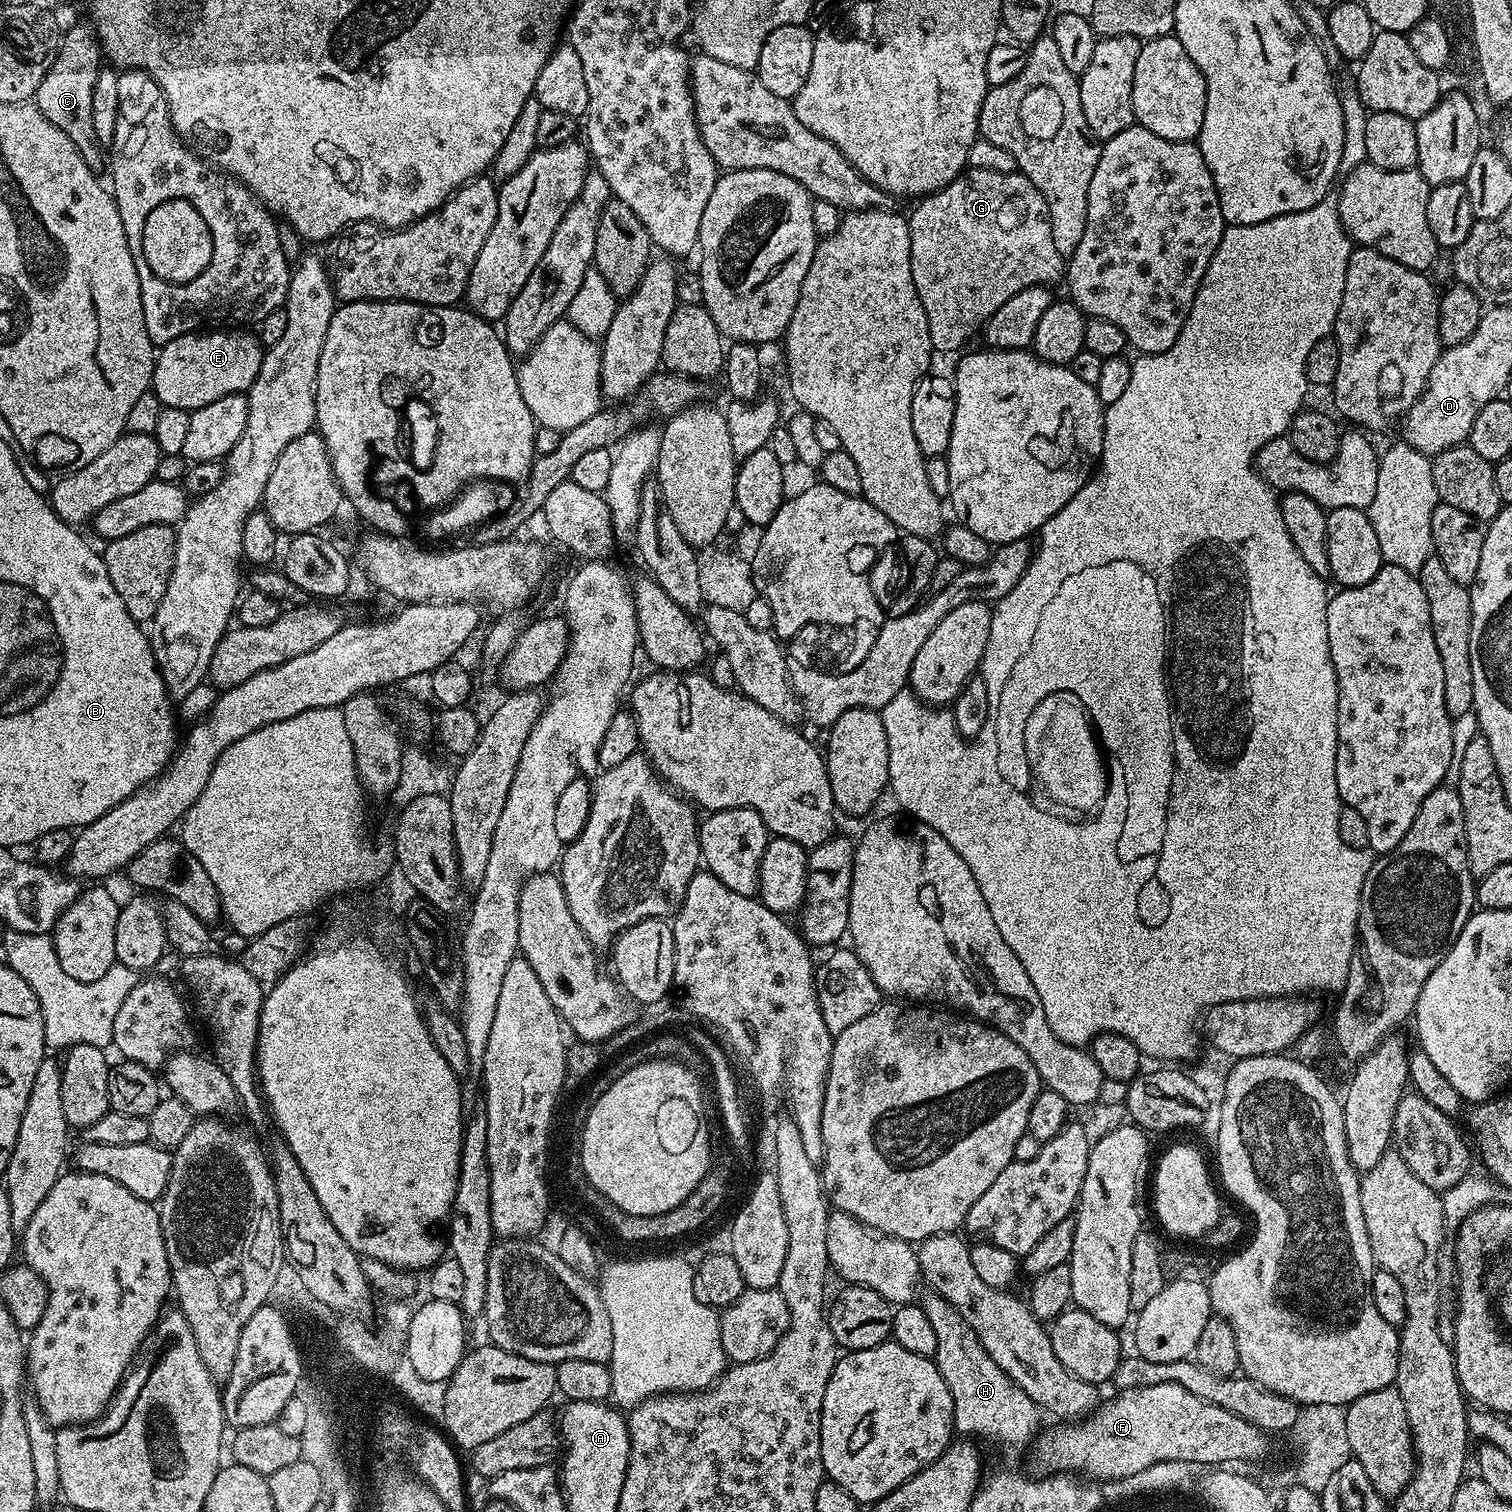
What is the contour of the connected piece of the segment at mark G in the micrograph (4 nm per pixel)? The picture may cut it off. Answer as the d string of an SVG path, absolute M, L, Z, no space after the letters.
M968 168L956 177L954 182L950 182L939 192L933 192L931 196L925 196L919 201L920 204L913 210L912 216L907 217L908 229L910 230L910 270L914 274L914 286L918 290L918 298L922 298L922 310L926 310L926 322L930 326L930 342L937 353L956 352L959 353L964 343L972 335L979 333L987 324L994 310L1002 306L1002 302L1007 302L1009 298L1014 298L1018 290L1026 290L1030 286L1055 285L1055 280L1065 275L1066 260L1054 250L1054 238L1050 235L1050 218L1048 217L1048 207L1046 198L1018 170L1014 172L995 172L994 170L978 170L977 168Z

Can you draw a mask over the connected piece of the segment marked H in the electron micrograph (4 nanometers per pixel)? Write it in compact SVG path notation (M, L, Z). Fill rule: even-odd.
M931 1290L925 1291L922 1296L922 1307L926 1310L926 1318L930 1318L930 1323L934 1326L934 1335L938 1338L938 1350L934 1359L952 1395L952 1423L955 1431L959 1435L961 1432L964 1435L961 1437L964 1438L971 1437L968 1435L973 1432L984 1440L993 1440L996 1444L1009 1444L1012 1448L1020 1448L1023 1444L1031 1445L1042 1428L1041 1409L1037 1408L1035 1402L998 1367L998 1362L994 1362L994 1358L986 1354L982 1342L978 1342L978 1334L970 1330L966 1318L962 1318L962 1314L958 1314L958 1310L954 1310L954 1306L946 1302L946 1298Z

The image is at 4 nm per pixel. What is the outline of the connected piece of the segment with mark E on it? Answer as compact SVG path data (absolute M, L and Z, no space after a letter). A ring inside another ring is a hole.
M208 330L182 334L157 351L156 365L152 371L151 391L156 393L163 407L195 410L202 406L210 406L210 402L218 402L218 398L226 398L226 394L247 393L254 378L258 378L258 370L264 361L265 349L255 335L247 336L244 330L236 330L240 332L204 331Z

